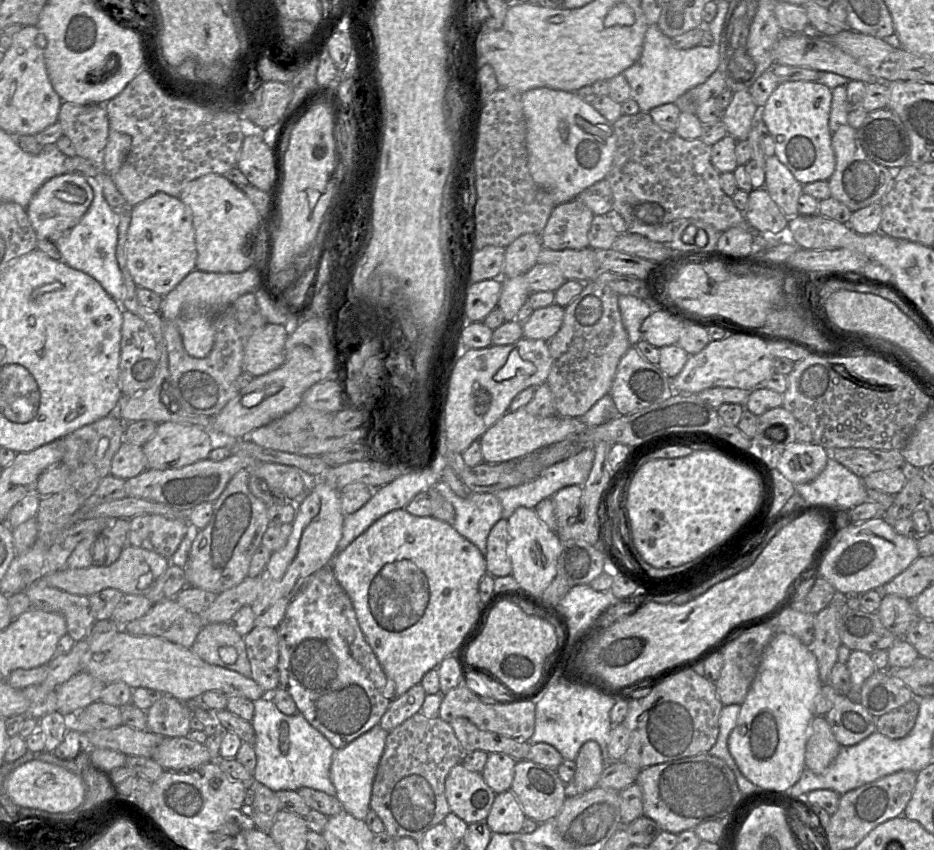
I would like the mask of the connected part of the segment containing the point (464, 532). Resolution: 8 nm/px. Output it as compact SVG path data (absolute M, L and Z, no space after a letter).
M438 481L434 489L455 509L453 528L485 556L490 530L502 518L499 499L491 493L469 493L462 498L444 481Z

